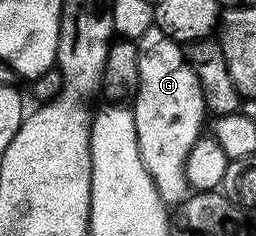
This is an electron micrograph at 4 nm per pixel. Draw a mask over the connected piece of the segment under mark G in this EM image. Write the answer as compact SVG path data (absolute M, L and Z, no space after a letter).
M154 25L137 40L139 47L139 91L133 99L135 131L139 145L139 159L155 182L155 191L164 203L179 204L188 197L189 187L184 166L190 149L205 128L205 107L201 84L189 68L183 46L173 41L160 27Z

